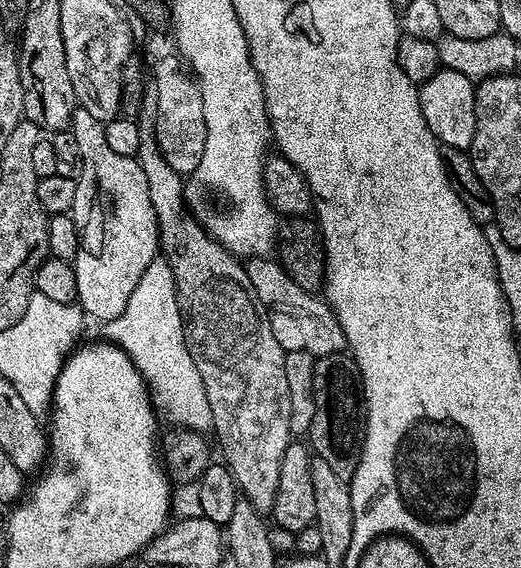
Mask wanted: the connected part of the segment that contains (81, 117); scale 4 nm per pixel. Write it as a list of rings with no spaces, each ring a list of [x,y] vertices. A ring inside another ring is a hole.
[[[75,109],[68,129],[76,136],[76,144],[80,147],[80,156],[84,159],[84,168],[76,179],[76,200],[72,217],[78,229],[78,251],[73,260],[76,272],[76,302],[81,306],[87,319],[95,318],[98,324],[108,320],[116,320],[120,312],[128,304],[128,296],[132,296],[136,284],[140,284],[140,276],[148,269],[160,254],[158,221],[152,208],[152,196],[148,176],[144,176],[144,168],[137,157],[120,156],[120,152],[108,148],[106,127],[92,112]]]

